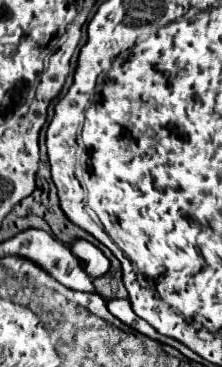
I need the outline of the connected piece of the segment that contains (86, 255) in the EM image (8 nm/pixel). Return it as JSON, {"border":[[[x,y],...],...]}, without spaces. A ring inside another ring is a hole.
{"border":[[[75,240],[71,244],[71,250],[73,254],[79,258],[81,266],[85,268],[85,272],[91,276],[91,278],[101,278],[107,274],[109,270],[109,260],[103,256],[103,252],[93,246],[91,242],[87,240]]]}

